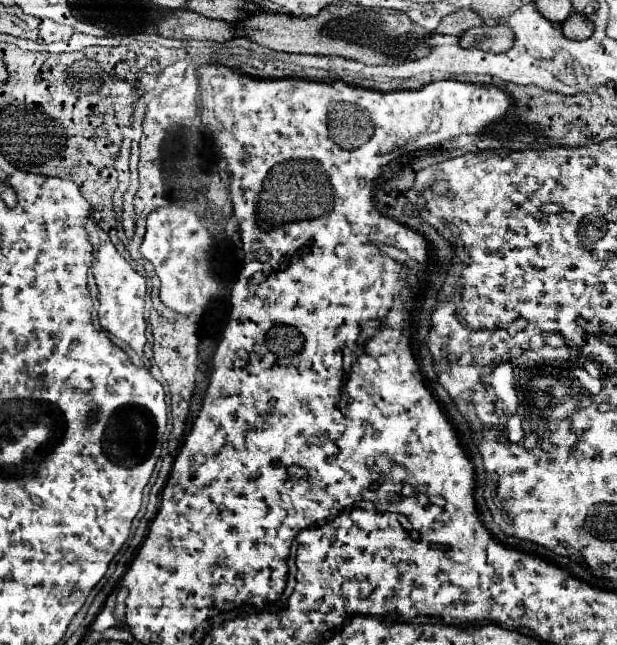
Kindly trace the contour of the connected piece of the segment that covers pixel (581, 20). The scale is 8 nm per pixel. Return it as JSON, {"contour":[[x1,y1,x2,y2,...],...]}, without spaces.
{"contour":[[572,12,568,16,568,20,562,22,562,32,570,40,586,40,594,32,594,24,590,24,590,20,586,16,582,16,578,12]]}

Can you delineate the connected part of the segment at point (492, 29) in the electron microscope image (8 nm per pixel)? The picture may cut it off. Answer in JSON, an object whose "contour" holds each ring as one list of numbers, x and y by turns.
{"contour":[[506,24,478,26,466,30,466,34,460,36,460,44,464,48,480,48,492,54,500,54,514,46,514,32,510,32]]}

